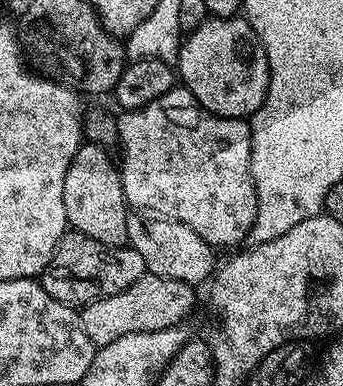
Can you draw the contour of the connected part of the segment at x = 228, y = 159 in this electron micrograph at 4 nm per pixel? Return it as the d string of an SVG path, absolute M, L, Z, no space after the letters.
M175 87L171 91L160 93L159 96L148 101L141 109L131 109L122 112L117 123L117 139L119 150L121 149L119 168L125 200L129 202L134 210L144 211L146 214L158 217L170 217L172 221L183 223L197 232L207 244L214 247L237 244L237 246L240 246L248 238L251 227L257 221L257 192L255 191L253 172L251 171L251 151L253 150L253 144L251 143L251 125L248 120L240 117L220 117L219 115L215 115L197 104L195 95L191 95L189 89Z

